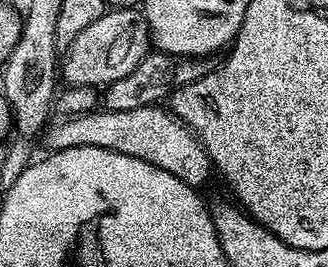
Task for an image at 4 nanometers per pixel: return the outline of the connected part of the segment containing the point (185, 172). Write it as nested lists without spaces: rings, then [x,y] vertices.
[[[151,104],[134,110],[97,110],[81,116],[69,116],[47,125],[44,144],[53,153],[60,153],[74,146],[98,146],[102,150],[114,150],[118,154],[130,154],[130,158],[142,158],[174,178],[193,186],[201,186],[214,176],[212,160],[206,154],[200,139],[164,106]]]

